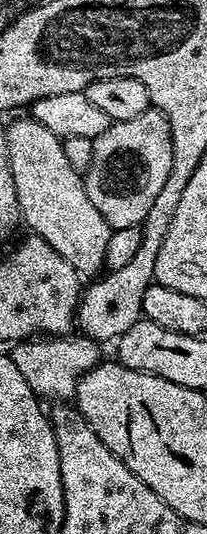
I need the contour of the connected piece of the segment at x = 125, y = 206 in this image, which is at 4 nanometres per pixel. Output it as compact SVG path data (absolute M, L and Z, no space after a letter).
M148 109L141 117L133 117L133 121L112 122L105 133L101 133L93 141L93 157L91 164L83 175L85 193L93 205L97 205L97 213L105 217L105 221L113 229L138 227L143 222L145 213L149 213L157 193L169 181L169 169L173 165L173 141L167 119L161 112Z

